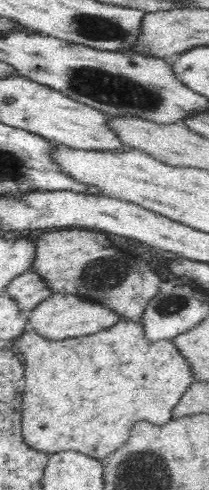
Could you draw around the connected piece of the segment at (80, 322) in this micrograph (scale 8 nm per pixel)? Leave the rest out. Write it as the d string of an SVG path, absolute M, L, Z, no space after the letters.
M54 292L46 302L36 305L28 313L26 331L36 332L51 340L62 340L82 337L82 335L92 335L92 333L98 333L102 329L110 329L123 319L124 317L118 315L118 312L112 310L112 308L102 306L102 303L84 300L76 295Z

